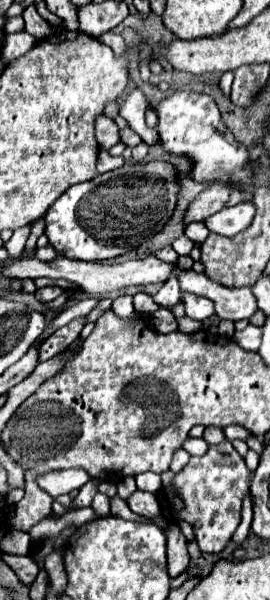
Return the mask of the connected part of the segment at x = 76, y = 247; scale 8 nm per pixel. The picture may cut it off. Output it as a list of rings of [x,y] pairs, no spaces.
[[[152,161],[148,165],[128,163],[120,169],[96,175],[84,185],[72,185],[66,189],[60,201],[44,215],[48,243],[58,255],[76,261],[106,261],[154,237],[170,219],[180,185],[176,171],[164,161]]]

